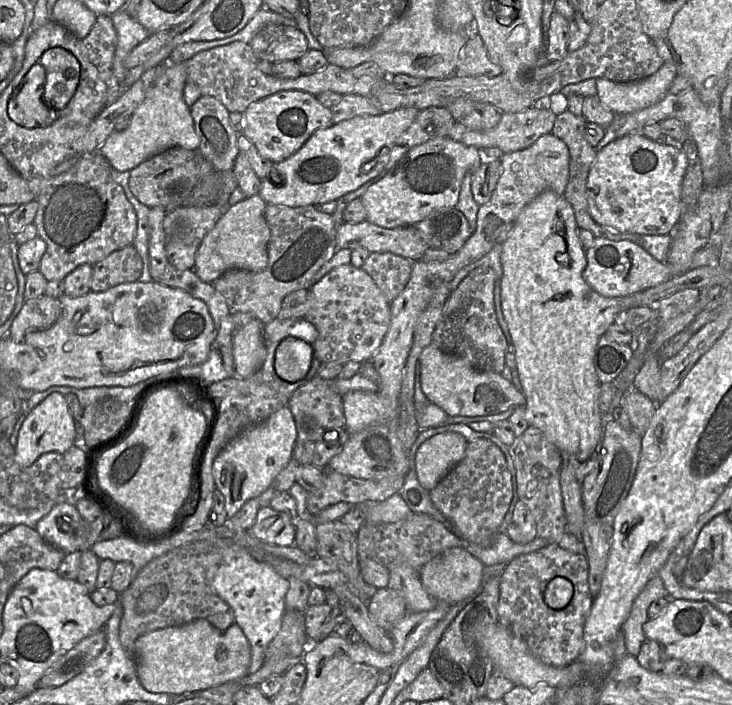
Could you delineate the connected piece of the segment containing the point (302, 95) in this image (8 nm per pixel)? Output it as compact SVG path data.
M284 90L254 102L243 112L242 134L254 144L262 157L278 163L299 150L316 130L333 124L331 109L323 106L316 96L299 90Z

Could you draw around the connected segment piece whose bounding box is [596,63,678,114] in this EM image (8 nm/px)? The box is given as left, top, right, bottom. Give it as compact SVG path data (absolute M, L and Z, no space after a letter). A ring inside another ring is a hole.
M664 63L653 75L636 82L596 79L597 97L614 114L626 114L659 102L678 76L672 63Z

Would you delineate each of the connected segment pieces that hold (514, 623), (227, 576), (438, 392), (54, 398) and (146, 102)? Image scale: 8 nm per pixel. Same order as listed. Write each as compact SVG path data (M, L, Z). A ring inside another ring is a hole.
M548 543L541 549L515 557L505 564L500 580L500 598L497 606L498 622L513 635L524 640L535 657L548 665L563 667L579 658L585 648L584 625L590 614L593 597L588 583L589 566L584 554L565 550L559 544ZM564 577L573 585L573 596L562 609L553 609L544 601L544 591L549 581Z
M232 545L224 551L211 586L217 595L232 608L235 624L247 637L251 647L249 673L255 673L264 663L267 646L281 628L282 618L286 611L288 580L278 574L268 563L255 560L247 548Z
M433 342L426 346L419 357L421 388L428 401L438 406L450 416L488 416L506 411L510 407L515 410L507 419L516 437L530 425L525 417L526 398L506 380L502 374L479 371L464 359L445 353Z
M54 392L33 408L26 416L15 445L15 462L22 468L31 466L42 454L66 453L76 438L75 420L69 410L65 395Z
M185 63L164 64L166 66L162 69L161 75L148 90L142 103L132 113L127 128L122 131L114 131L99 148L99 152L117 171L130 171L143 161L172 147L182 147L188 150L197 150L199 147L200 140L195 132L190 107L183 99L183 91L187 83Z

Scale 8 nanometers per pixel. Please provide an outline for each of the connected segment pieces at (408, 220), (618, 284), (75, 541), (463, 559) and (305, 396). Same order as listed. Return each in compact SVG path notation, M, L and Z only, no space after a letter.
M448 136L413 147L361 196L366 219L383 228L414 226L432 214L455 207L465 175L481 165L478 150Z
M595 238L593 245L586 250L586 258L583 279L605 297L625 297L657 286L670 277L669 267L665 262L656 260L641 246L628 240Z
M56 503L37 523L35 530L65 554L92 548L88 548L87 524L76 507L68 503Z
M453 547L431 559L419 571L426 591L439 602L457 604L478 593L483 584L485 565L464 547Z
M315 376L296 389L289 398L287 407L295 420L297 443L304 441L316 442L322 439L327 431L345 427L342 396L335 389L333 381Z

